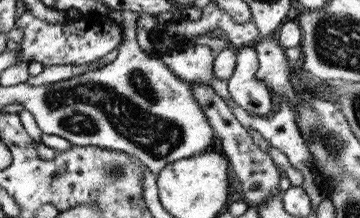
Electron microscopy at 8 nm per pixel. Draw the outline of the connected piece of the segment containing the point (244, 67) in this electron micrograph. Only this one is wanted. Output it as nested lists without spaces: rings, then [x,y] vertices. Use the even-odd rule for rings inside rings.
[[[253,46],[236,49],[235,67],[227,80],[227,90],[234,103],[248,115],[270,114],[272,98],[261,80],[255,79],[257,54]]]

